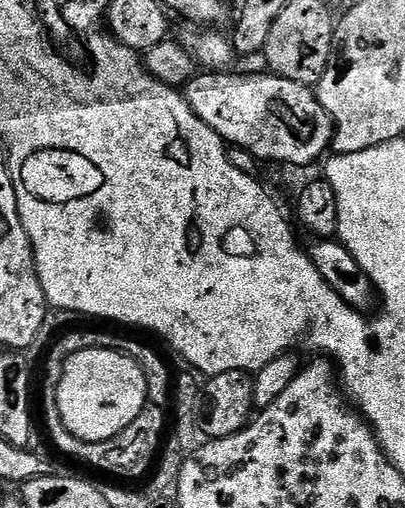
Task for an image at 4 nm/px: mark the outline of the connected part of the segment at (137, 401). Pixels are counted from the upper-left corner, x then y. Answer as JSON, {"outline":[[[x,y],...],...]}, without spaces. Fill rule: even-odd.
{"outline":[[[92,348],[77,352],[61,365],[55,407],[59,410],[59,418],[63,418],[63,426],[67,426],[72,436],[94,444],[115,438],[124,428],[131,426],[131,422],[135,422],[141,412],[146,411],[145,395],[149,392],[148,387],[150,385],[141,367],[125,353],[113,352],[109,348]]]}

